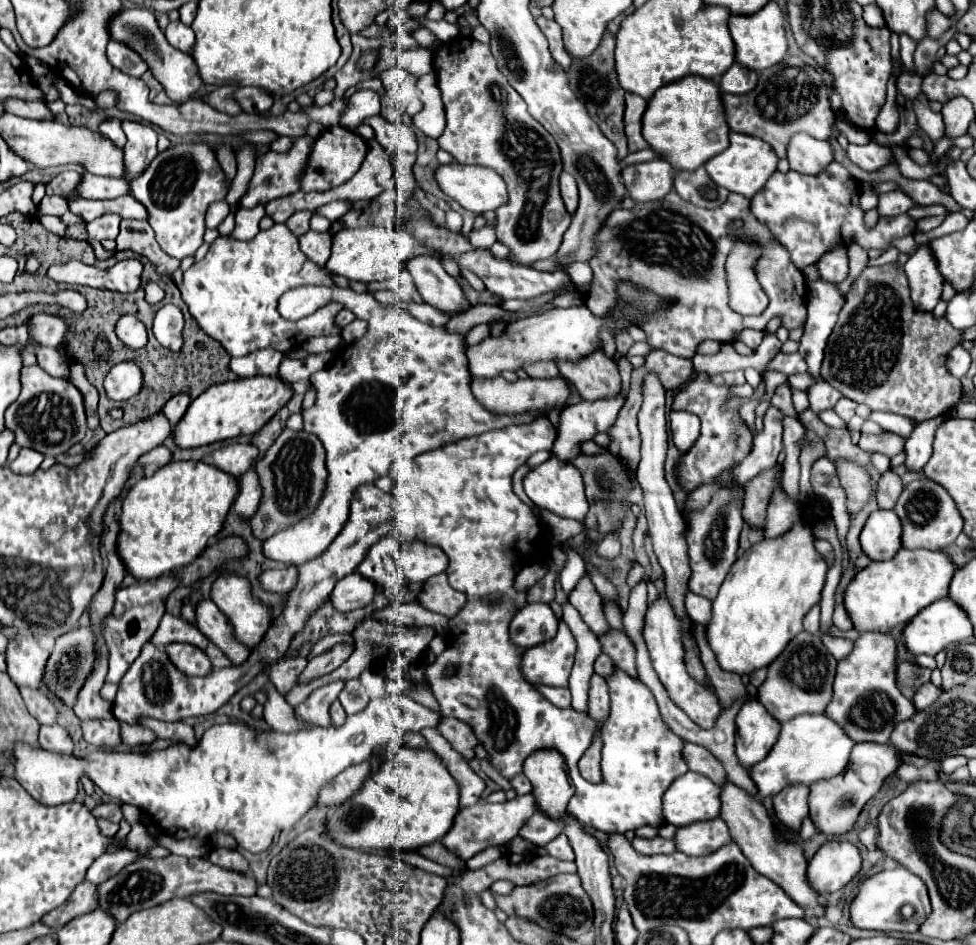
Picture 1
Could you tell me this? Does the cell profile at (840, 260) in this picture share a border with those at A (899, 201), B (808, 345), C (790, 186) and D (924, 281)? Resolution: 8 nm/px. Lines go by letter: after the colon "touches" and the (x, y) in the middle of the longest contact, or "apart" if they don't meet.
A: apart
B: touches (829, 281)
C: touches (828, 252)
D: apart

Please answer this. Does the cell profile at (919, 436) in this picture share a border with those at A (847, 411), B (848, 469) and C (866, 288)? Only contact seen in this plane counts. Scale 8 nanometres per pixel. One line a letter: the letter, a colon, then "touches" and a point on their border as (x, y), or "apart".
A: apart
B: apart
C: touches (932, 417)

